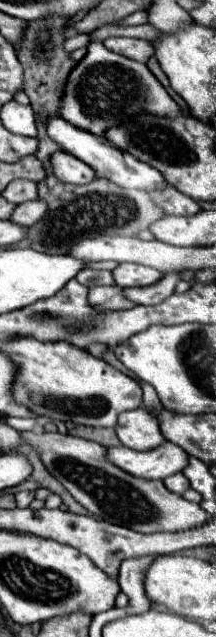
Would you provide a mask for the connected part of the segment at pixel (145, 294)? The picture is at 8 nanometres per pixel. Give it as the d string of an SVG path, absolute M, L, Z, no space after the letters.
M177 272L165 274L157 284L147 288L123 288L125 298L129 298L135 304L159 304L165 298L169 298L175 290L175 284L179 282Z

